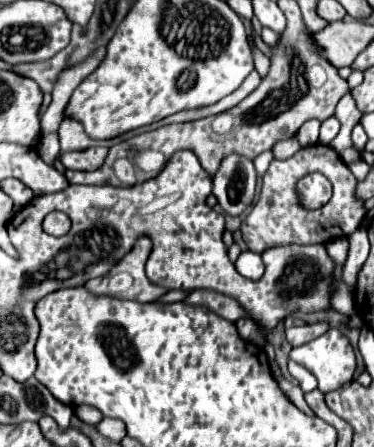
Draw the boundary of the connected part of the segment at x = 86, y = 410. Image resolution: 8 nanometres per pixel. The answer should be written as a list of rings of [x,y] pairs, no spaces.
[[[78,405],[78,407],[74,407],[74,411],[88,425],[96,425],[102,419],[102,413],[96,407],[90,407],[90,405]]]

